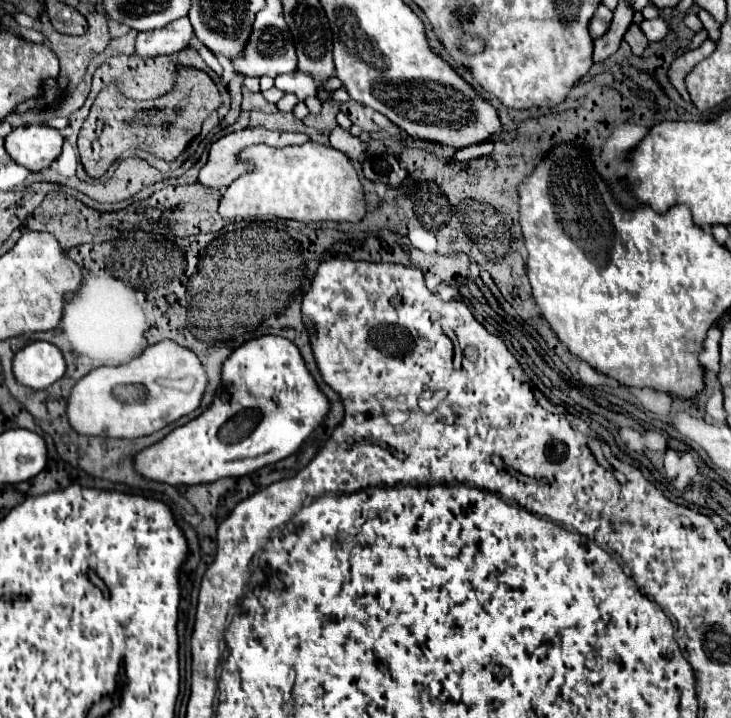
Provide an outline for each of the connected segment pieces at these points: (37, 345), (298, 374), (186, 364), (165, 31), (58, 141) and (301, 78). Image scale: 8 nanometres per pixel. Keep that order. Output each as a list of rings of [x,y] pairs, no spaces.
[[[32,341],[14,357],[16,379],[32,389],[48,389],[66,373],[62,351],[48,341]]]
[[[262,335],[240,345],[222,365],[222,383],[230,391],[230,401],[214,401],[200,417],[176,427],[160,443],[140,451],[136,459],[136,471],[140,475],[168,485],[192,485],[218,481],[222,477],[242,477],[264,465],[272,465],[294,455],[330,413],[328,397],[310,375],[298,347],[286,337]]]
[[[162,339],[124,365],[98,367],[82,377],[68,397],[68,419],[78,433],[136,439],[194,413],[208,387],[208,373],[192,349]]]
[[[182,17],[174,23],[168,23],[166,27],[158,31],[138,33],[136,37],[136,55],[140,59],[158,57],[158,55],[170,55],[176,51],[182,51],[188,47],[194,31],[190,27],[190,19]]]
[[[30,123],[12,129],[6,137],[6,151],[18,163],[30,171],[42,171],[62,151],[64,137],[58,129],[44,123]]]
[[[294,71],[290,75],[280,75],[276,79],[276,87],[282,89],[282,91],[290,91],[290,93],[296,93],[300,101],[304,101],[308,95],[316,95],[320,83],[308,75],[308,73],[302,73],[302,71]]]

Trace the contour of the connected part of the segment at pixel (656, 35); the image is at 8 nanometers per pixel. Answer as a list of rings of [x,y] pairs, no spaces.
[[[656,17],[652,21],[642,21],[642,31],[648,37],[648,41],[662,41],[668,33],[668,25],[662,17]]]

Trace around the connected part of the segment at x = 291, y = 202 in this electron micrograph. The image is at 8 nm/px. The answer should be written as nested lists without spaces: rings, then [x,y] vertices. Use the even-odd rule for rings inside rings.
[[[306,141],[304,145],[294,145],[294,147],[264,147],[264,145],[254,145],[242,151],[242,159],[254,163],[254,171],[238,177],[226,193],[220,199],[220,215],[226,219],[234,217],[260,217],[260,215],[276,215],[284,219],[298,219],[304,223],[310,221],[360,221],[366,213],[364,201],[362,201],[362,185],[358,181],[358,175],[354,167],[350,165],[350,159],[336,151],[334,147],[320,145],[314,141]]]

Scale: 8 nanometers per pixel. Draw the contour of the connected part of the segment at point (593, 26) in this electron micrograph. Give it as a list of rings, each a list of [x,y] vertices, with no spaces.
[[[600,5],[600,7],[596,9],[592,21],[590,21],[590,35],[592,35],[594,39],[602,37],[602,35],[608,31],[610,23],[612,23],[612,11],[610,11],[606,5]]]

